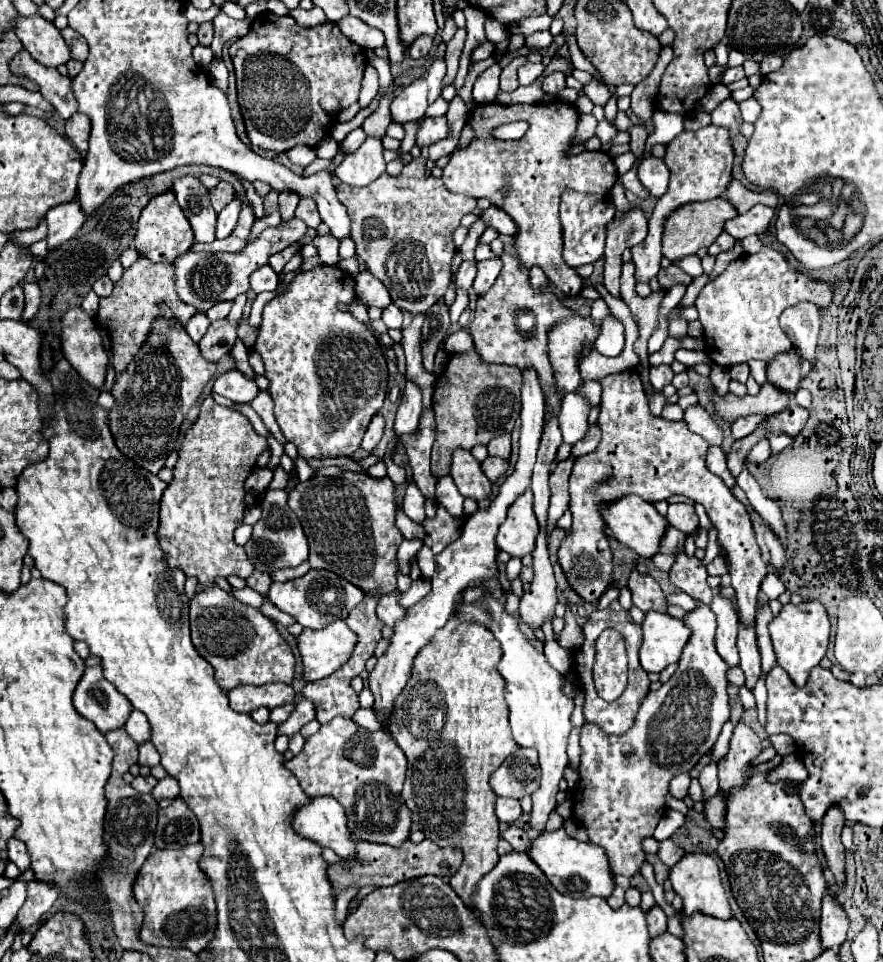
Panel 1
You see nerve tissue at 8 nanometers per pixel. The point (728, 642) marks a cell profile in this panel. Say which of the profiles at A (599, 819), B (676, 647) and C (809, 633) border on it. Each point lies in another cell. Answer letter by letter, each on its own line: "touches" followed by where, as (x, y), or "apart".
A: touches (714, 637)
B: apart
C: apart

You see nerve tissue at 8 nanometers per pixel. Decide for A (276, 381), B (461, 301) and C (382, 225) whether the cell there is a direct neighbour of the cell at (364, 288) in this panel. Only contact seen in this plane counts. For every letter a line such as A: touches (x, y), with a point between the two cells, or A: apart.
A: touches (354, 286)
B: apart
C: touches (381, 282)

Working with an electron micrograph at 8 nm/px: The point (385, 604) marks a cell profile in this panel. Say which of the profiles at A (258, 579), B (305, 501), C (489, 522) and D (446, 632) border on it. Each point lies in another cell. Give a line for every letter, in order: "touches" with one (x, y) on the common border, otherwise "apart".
A: apart
B: touches (387, 591)
C: touches (403, 619)
D: apart

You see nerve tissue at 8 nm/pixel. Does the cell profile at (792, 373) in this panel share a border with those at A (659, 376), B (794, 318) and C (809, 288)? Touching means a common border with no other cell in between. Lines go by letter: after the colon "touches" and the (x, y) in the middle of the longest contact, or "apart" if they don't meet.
A: apart
B: touches (798, 351)
C: touches (780, 352)

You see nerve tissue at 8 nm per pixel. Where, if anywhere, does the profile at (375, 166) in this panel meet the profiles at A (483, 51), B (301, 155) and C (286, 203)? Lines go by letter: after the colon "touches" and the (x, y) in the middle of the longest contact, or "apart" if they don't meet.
A: apart
B: apart
C: apart

